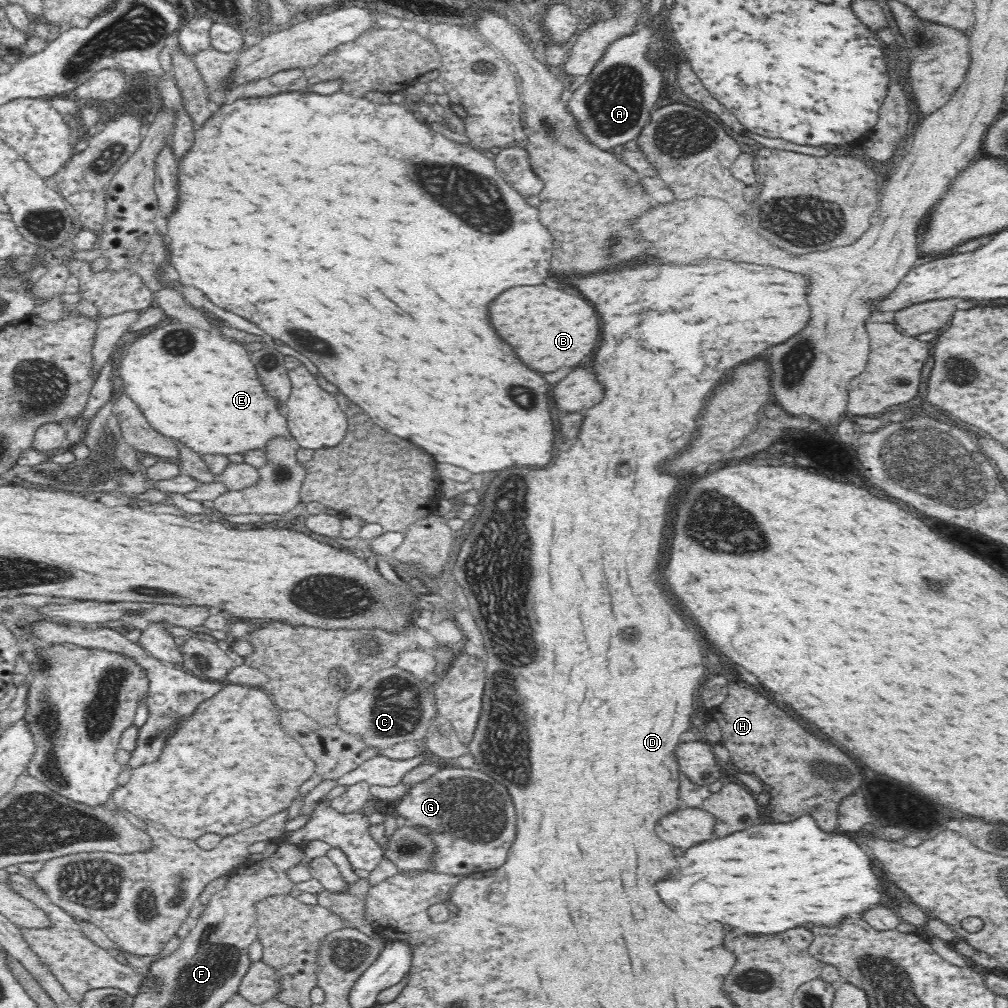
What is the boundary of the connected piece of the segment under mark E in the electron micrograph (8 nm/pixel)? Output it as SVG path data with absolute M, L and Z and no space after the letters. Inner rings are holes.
M164 319L125 345L120 360L119 376L126 386L124 388L126 394L140 406L140 410L144 412L154 430L174 440L180 440L182 444L190 446L200 454L224 454L224 456L244 454L246 450L264 448L264 444L276 436L284 436L293 441L293 436L288 430L288 420L278 412L276 400L270 398L260 386L258 374L254 370L254 364L250 362L246 348L217 329L207 331L196 328L190 323ZM178 325L182 332L190 334L192 342L190 346L180 348L180 356L174 356L168 348L170 348L170 336L178 332ZM194 360L200 360L200 368L190 368Z

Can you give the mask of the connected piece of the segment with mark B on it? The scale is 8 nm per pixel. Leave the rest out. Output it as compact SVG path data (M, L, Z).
M516 286L490 304L490 322L496 334L508 342L520 362L536 372L556 372L560 366L576 366L598 346L600 324L594 308L578 296L548 286Z

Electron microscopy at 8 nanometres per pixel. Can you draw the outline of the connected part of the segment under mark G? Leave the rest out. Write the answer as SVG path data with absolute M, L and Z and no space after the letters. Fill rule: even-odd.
M444 767L408 788L403 797L395 800L393 814L402 815L408 824L427 828L434 841L432 869L446 874L481 875L485 870L494 870L506 862L510 846L516 836L516 811L508 790L492 780L489 774L478 768Z

